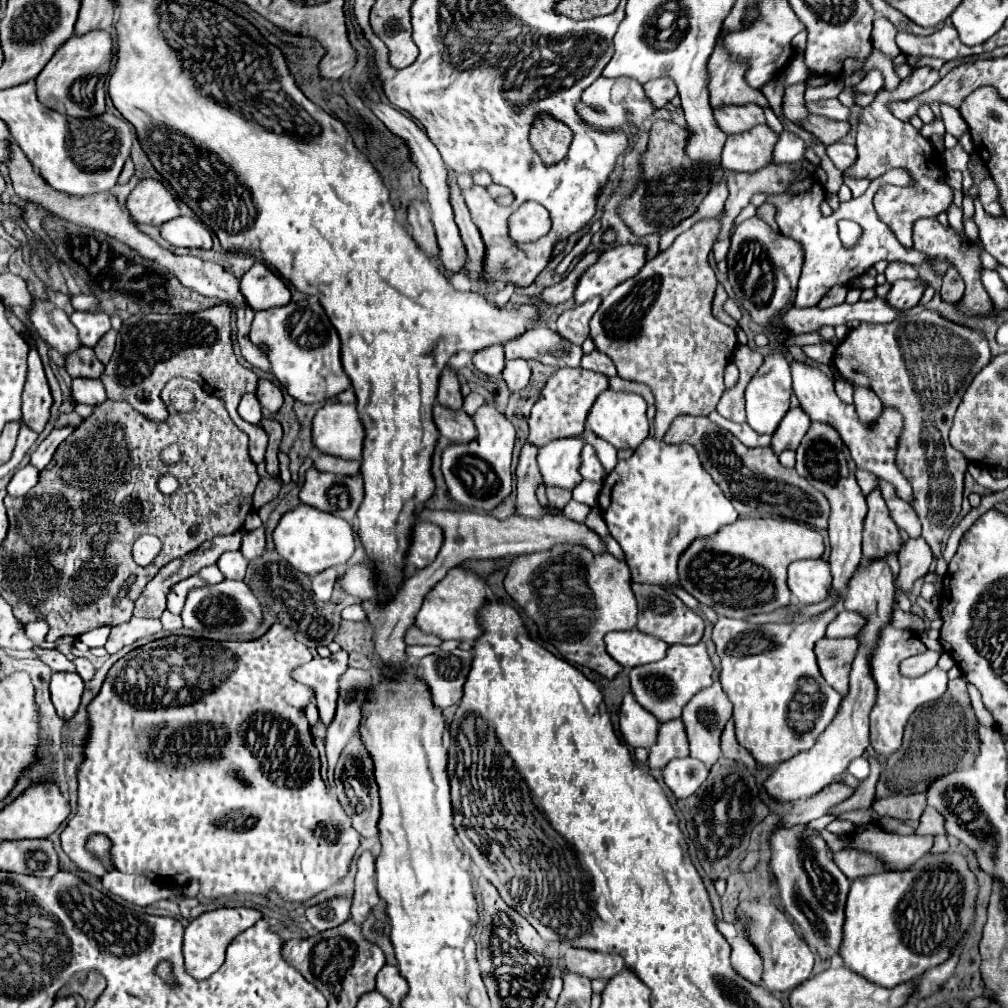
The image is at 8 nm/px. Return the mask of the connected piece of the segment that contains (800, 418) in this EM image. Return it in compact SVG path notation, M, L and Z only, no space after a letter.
M792 408L788 414L782 418L780 426L772 434L772 450L776 454L784 450L796 450L800 440L804 438L806 430L810 426L810 418L802 408Z

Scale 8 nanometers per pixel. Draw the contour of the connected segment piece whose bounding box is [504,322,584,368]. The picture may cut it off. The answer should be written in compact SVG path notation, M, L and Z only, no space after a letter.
M538 322L534 328L530 328L524 336L504 344L506 358L524 358L524 360L538 360L542 364L550 364L554 368L570 366L578 368L582 358L582 348L562 340L562 336L556 332L554 324L548 326L544 322Z

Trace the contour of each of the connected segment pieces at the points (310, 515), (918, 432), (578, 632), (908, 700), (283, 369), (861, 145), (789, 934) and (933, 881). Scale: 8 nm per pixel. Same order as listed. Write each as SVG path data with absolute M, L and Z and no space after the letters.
M300 504L298 508L286 512L280 518L272 538L276 544L276 552L284 560L288 560L288 564L292 564L292 568L296 568L304 574L310 574L310 576L318 574L330 566L342 566L354 554L352 526L342 518L336 518L328 512L316 510L306 504Z
M928 308L908 310L904 316L890 324L862 322L858 328L852 328L846 334L846 338L836 346L834 352L834 368L846 382L850 382L852 386L864 386L874 390L876 396L882 400L884 408L894 408L904 418L896 450L896 466L912 484L914 500L910 502L910 506L920 518L922 538L932 546L934 556L940 556L940 540L946 534L946 530L952 528L960 512L964 472L970 464L970 460L962 452L956 452L956 448L952 448L952 444L948 442L948 430L952 426L954 412L962 402L966 388L990 360L990 346L982 330L956 324Z
M554 546L546 552L516 556L508 566L504 586L508 594L524 608L524 612L538 624L540 636L552 642L570 664L588 666L606 678L614 678L622 670L622 666L608 656L604 634L612 630L632 630L636 626L638 606L630 588L630 570L626 562L616 560L610 552L594 554L582 546Z
M886 626L882 630L880 642L872 654L872 674L878 684L878 698L876 698L876 706L872 708L872 714L870 714L870 742L872 742L874 750L882 756L890 756L892 752L896 752L900 748L904 726L906 726L910 714L916 710L916 706L928 702L928 698L940 698L940 694L944 694L947 689L949 681L947 672L938 666L918 678L906 678L900 674L900 670L898 670L900 662L904 658L922 654L922 652L926 652L926 646L914 632Z
M316 296L256 312L250 342L264 348L270 360L270 372L288 390L288 394L300 402L320 402L350 386L350 378L340 362L340 338Z
M922 66L922 68L914 68L912 76L902 80L902 84L894 92L888 92L886 88L882 88L876 100L868 108L864 108L864 114L860 116L860 126L858 126L858 136L856 136L856 150L858 150L856 164L844 170L844 176L866 178L866 180L874 180L882 176L884 172L888 172L890 168L906 168L912 172L916 180L914 187L884 185L876 192L873 199L879 219L888 225L888 228L896 234L896 238L900 240L900 244L906 248L912 248L914 220L922 216L938 216L940 212L946 212L954 200L954 192L946 182L946 170L942 166L942 158L938 152L934 152L930 140L924 138L910 122L898 120L890 112L890 104L900 98L894 94L922 94L930 86L934 86L936 80L940 80L938 70L930 66Z
M746 900L738 906L738 918L748 922L748 936L756 944L758 952L762 954L764 960L762 984L770 992L790 992L810 978L814 966L814 954L808 948L808 944L796 934L784 910L780 910L774 904L760 904L760 902Z
M954 852L940 856L926 854L904 872L880 872L856 878L850 886L846 902L844 938L840 946L844 966L884 988L894 988L902 982L918 978L928 968L942 964L948 958L950 950L958 944L958 940L970 930L974 920L976 892L976 878L968 870L966 858Z

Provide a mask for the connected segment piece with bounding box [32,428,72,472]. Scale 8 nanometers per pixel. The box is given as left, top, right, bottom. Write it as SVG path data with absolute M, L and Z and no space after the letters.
M54 428L54 430L50 432L50 436L32 452L32 466L34 466L38 472L42 472L42 470L48 466L48 462L52 460L56 448L68 438L70 432L72 432L72 428L60 428L60 430Z

